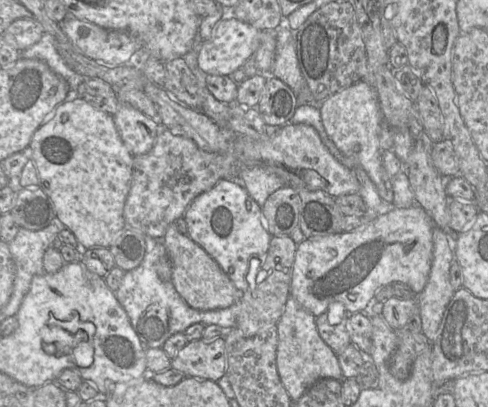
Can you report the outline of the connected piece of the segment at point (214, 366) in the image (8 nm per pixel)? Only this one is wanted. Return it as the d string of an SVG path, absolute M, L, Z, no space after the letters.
M224 337L188 342L171 360L171 368L188 377L217 382L226 373L227 353Z

